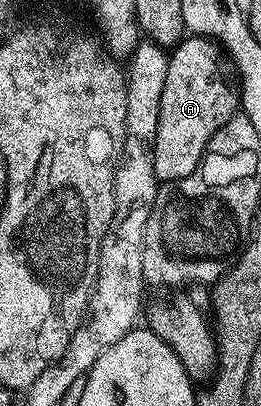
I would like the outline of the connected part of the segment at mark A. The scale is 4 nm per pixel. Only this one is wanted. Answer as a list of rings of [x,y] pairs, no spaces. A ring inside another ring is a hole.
[[[185,37],[171,48],[166,69],[166,86],[162,89],[158,137],[154,145],[154,169],[157,180],[171,181],[190,177],[190,173],[198,169],[210,137],[214,137],[214,133],[218,133],[218,129],[222,129],[222,125],[226,125],[230,117],[238,114],[238,91],[233,80],[232,83],[228,80],[228,67],[230,71],[230,63],[221,44],[207,37]]]

